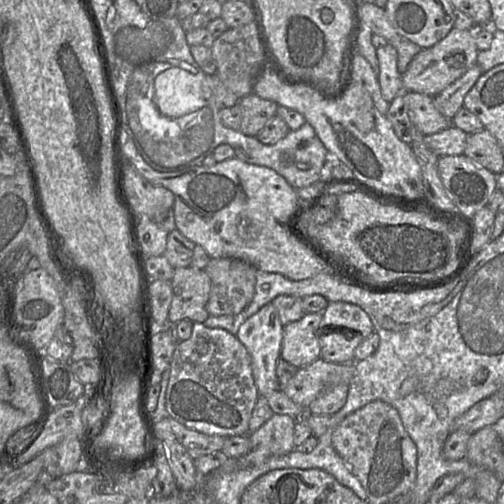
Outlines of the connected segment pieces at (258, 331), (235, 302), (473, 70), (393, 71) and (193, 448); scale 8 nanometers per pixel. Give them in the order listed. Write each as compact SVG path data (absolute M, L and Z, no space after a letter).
M270 302L264 305L258 312L249 317L239 328L236 336L238 340L246 347L251 356L251 366L253 378L262 397L270 393L281 390L277 378L276 368L279 361L284 325L281 322L276 307Z
M212 258L204 268L211 280L207 302L210 316L239 314L255 293L256 268L234 258Z
M475 64L465 74L434 97L436 109L445 117L452 119L463 107L464 98L483 74Z
M388 44L376 48L376 54L382 96L387 102L392 102L403 92L402 74L398 70L398 53L393 45Z
M174 419L169 422L171 431L194 460L222 450L225 437L200 433L187 428Z

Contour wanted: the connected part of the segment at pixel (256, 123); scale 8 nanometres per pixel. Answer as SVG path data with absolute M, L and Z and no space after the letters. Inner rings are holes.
M253 93L240 98L238 104L242 107L242 122L238 131L246 136L255 137L268 120L277 115L278 105L275 102Z

